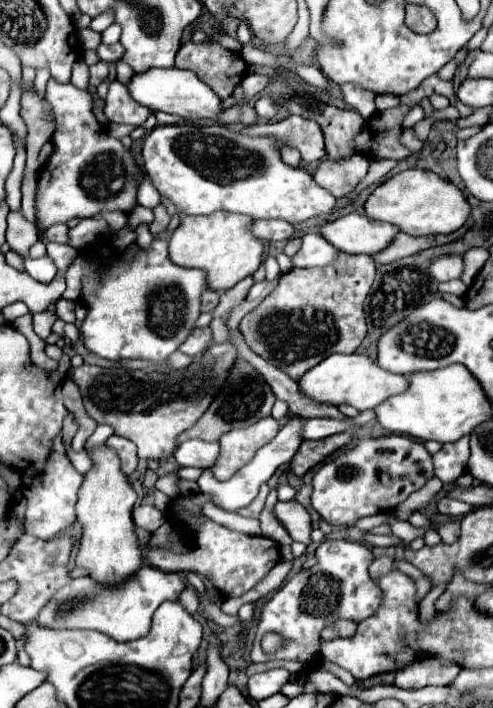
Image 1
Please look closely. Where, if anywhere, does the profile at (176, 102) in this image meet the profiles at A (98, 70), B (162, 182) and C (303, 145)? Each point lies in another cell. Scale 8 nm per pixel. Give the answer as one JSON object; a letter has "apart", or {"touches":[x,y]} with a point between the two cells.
{"A":"apart","B":{"touches":[199,121]},"C":"apart"}

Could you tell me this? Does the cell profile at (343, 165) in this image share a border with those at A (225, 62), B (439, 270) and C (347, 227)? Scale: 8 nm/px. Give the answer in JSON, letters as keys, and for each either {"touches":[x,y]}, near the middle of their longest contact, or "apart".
{"A":"apart","B":"apart","C":"apart"}

